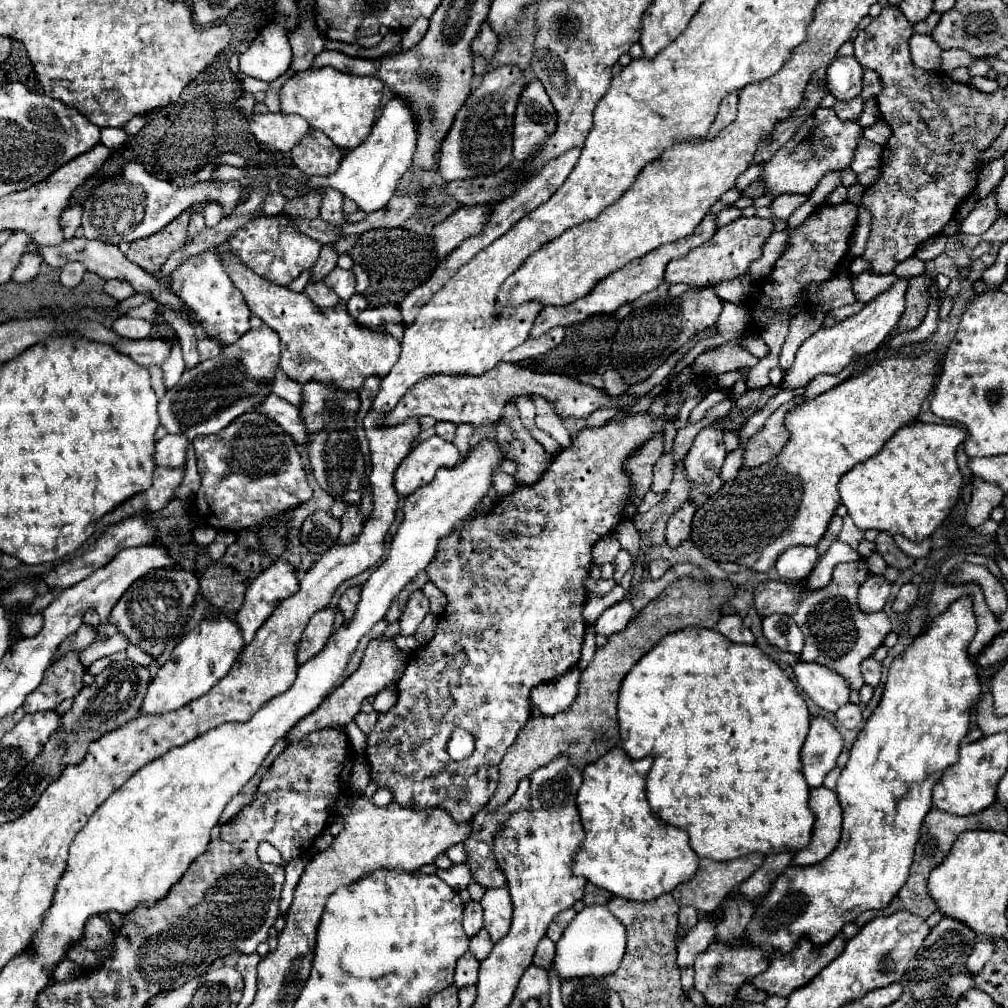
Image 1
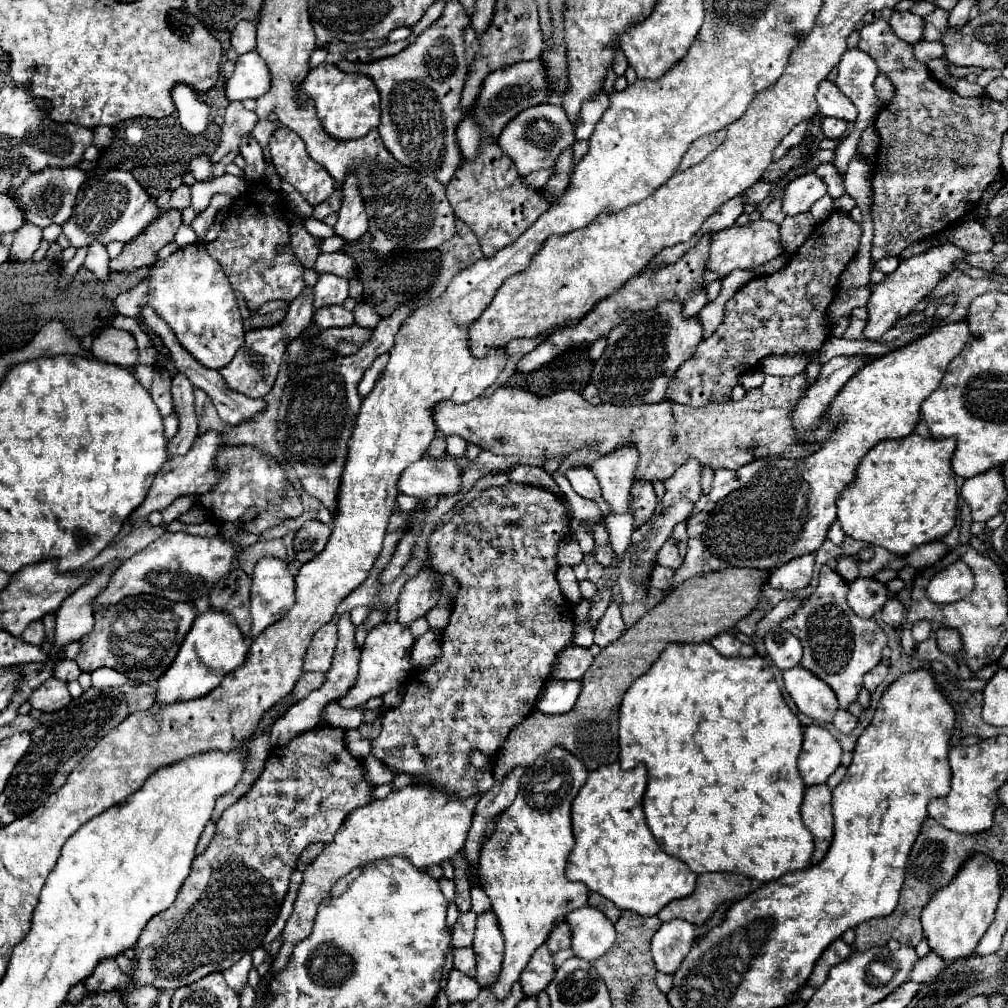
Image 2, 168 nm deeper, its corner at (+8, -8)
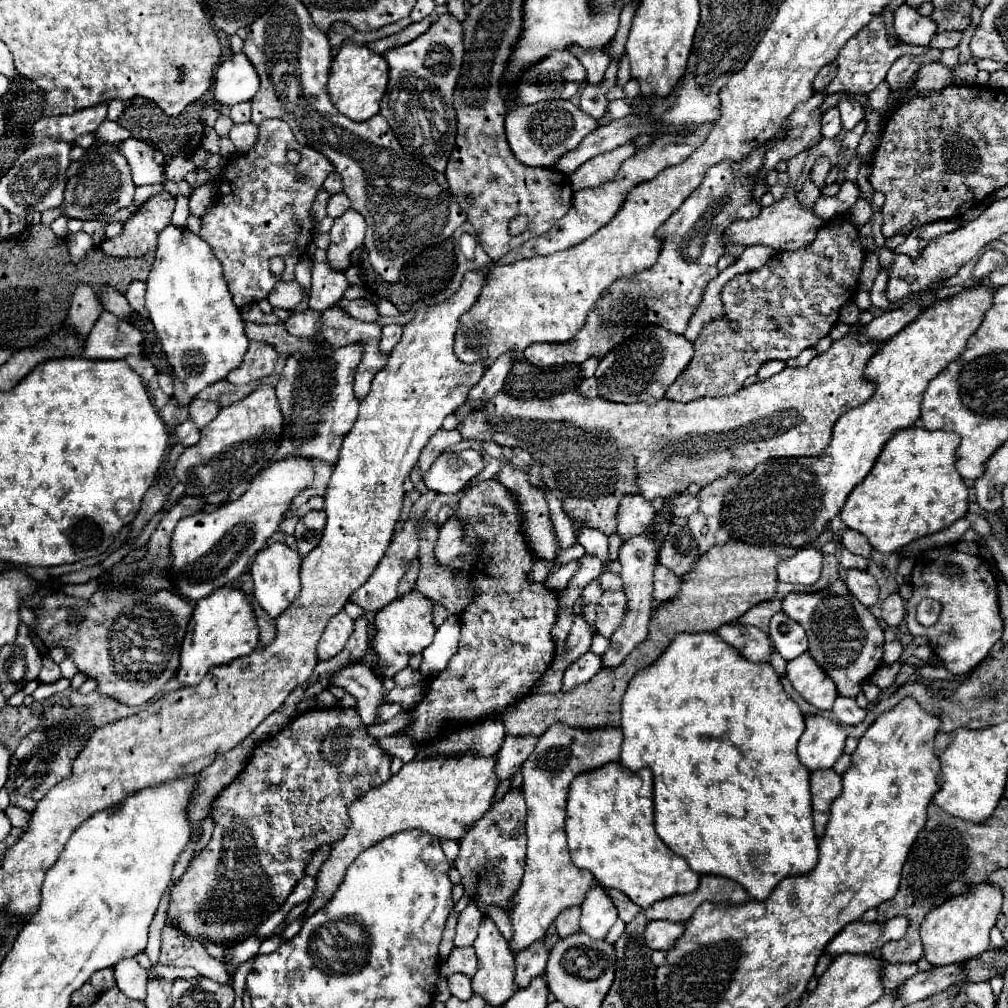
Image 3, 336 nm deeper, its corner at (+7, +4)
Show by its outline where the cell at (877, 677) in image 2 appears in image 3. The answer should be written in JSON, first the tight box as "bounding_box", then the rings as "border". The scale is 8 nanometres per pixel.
{"bounding_box":[870,662,900,690],"border":[[[894,662],[894,664],[882,664],[882,666],[872,674],[870,682],[876,684],[880,690],[884,690],[884,688],[888,688],[888,686],[896,680],[898,672],[900,672],[900,664],[898,664],[898,662]]]}

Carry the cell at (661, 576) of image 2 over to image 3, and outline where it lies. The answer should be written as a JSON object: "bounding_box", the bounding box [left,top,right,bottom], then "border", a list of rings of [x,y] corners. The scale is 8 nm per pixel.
{"bounding_box":[654,564,680,602],"border":[[[658,564],[654,570],[654,598],[658,602],[672,600],[678,592],[678,586],[680,586],[680,578],[666,566]]]}

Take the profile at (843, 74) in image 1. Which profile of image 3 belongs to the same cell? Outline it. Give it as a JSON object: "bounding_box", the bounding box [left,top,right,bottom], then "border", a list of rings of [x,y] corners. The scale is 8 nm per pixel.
{"bounding_box":[838,96,864,128],"border":[[[844,96],[840,102],[838,102],[838,112],[842,116],[842,126],[844,128],[854,128],[862,118],[864,118],[864,110],[862,106],[854,100],[854,98],[848,98]]]}

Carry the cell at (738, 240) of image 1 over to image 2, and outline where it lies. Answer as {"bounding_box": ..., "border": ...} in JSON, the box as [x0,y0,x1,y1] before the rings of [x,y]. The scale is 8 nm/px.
{"bounding_box":[707,220,785,276],"border":[[[753,220],[745,226],[731,226],[729,230],[721,230],[711,240],[711,256],[707,270],[717,272],[721,276],[727,276],[733,270],[751,270],[757,268],[777,256],[785,254],[785,248],[781,244],[779,236],[779,224],[769,220]]]}

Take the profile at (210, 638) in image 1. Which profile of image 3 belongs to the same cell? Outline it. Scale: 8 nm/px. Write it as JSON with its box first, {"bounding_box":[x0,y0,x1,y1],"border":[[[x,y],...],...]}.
{"bounding_box":[176,586,258,686],"border":[[[224,586],[222,590],[216,590],[196,604],[180,648],[180,666],[176,670],[176,680],[182,686],[196,686],[214,666],[222,666],[234,658],[250,654],[256,644],[258,626],[254,622],[250,602],[246,602],[246,596],[238,588]]]}

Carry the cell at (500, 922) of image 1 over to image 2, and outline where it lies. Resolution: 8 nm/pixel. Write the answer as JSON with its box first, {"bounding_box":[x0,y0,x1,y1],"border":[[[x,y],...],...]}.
{"bounding_box":[473,912,503,988],"border":[[[493,912],[477,916],[473,950],[477,956],[477,982],[483,988],[491,988],[503,962],[503,934]]]}

